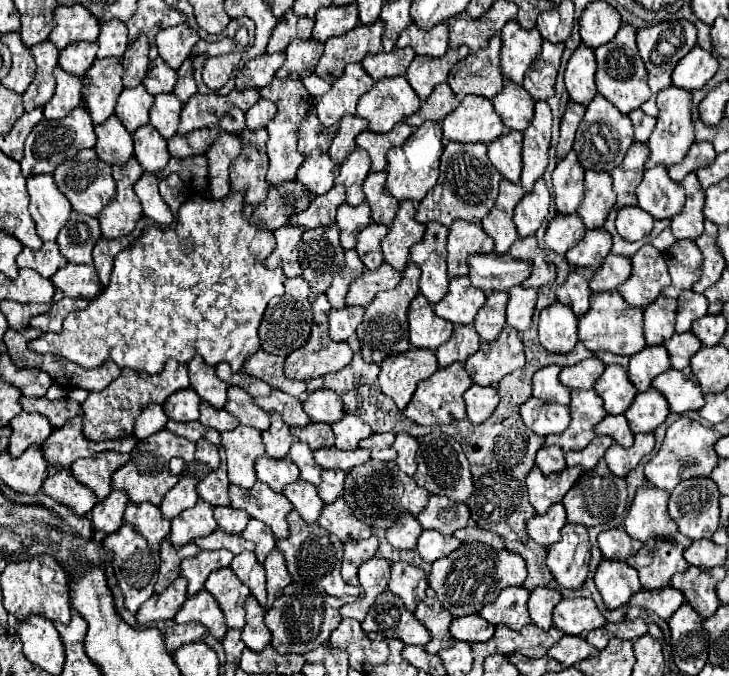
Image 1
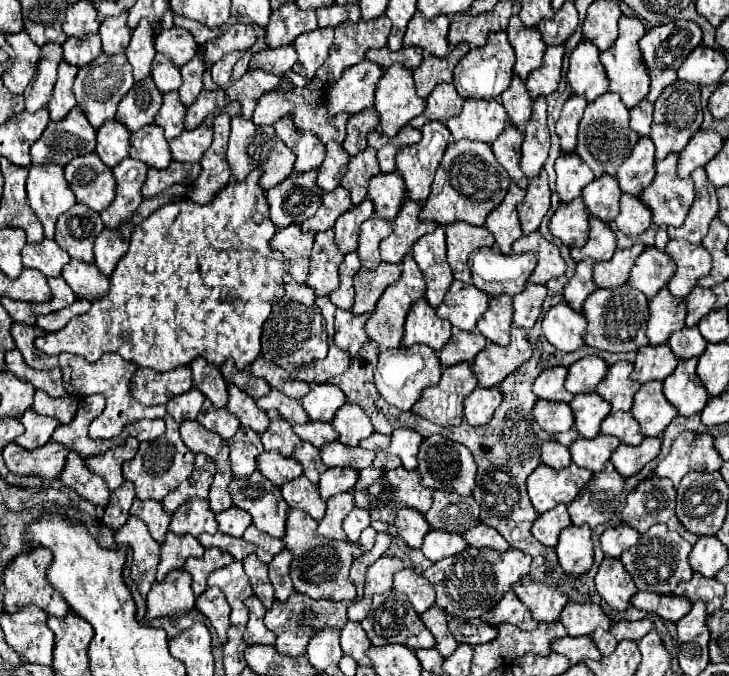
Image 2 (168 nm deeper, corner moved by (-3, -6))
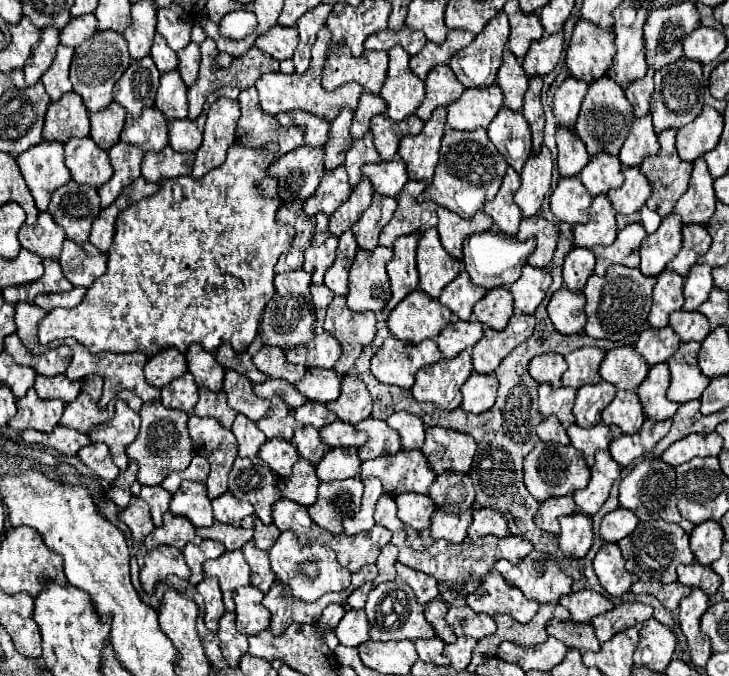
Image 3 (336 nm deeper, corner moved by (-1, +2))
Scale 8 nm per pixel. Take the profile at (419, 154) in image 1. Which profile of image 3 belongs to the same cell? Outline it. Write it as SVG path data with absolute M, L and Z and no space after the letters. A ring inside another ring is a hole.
M437 108L433 116L425 122L425 128L417 136L405 136L399 144L399 156L407 164L411 180L433 180L435 166L439 160L439 142L445 130L447 110Z

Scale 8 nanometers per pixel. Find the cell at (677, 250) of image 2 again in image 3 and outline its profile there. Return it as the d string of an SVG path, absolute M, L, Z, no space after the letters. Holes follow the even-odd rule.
M701 224L685 226L681 252L667 264L667 268L681 276L687 276L691 266L709 250L709 246L711 246L711 236L705 226L701 226Z

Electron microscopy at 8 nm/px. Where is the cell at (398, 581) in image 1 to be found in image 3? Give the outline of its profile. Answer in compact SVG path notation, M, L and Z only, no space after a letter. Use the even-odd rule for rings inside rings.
M399 562L395 564L395 568L397 568L397 576L401 580L405 580L413 588L419 604L427 604L429 600L433 600L433 598L439 596L437 580L433 580L429 574L419 572L419 570L411 570L407 566L401 566Z

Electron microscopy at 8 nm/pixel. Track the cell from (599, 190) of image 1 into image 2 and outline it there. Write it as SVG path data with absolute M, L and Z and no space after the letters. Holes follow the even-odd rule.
M601 176L591 184L587 184L581 192L581 198L589 216L593 218L611 222L615 220L615 216L619 216L621 190L613 176Z

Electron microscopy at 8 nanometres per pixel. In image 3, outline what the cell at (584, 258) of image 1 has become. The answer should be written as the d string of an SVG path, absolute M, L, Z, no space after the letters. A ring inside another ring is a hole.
M595 196L589 208L589 222L573 226L575 244L581 248L609 246L617 236L615 212L607 196Z

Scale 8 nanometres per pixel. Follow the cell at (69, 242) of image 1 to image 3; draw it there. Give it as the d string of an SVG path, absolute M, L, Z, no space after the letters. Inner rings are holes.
M71 180L69 184L63 184L61 188L57 188L57 192L53 192L49 210L57 224L63 226L67 238L83 244L89 240L91 224L101 210L97 188Z

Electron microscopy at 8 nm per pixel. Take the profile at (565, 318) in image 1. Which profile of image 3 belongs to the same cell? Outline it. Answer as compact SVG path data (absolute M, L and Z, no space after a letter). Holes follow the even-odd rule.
M559 288L549 300L549 318L561 334L577 334L585 326L585 296L583 292L571 292L569 288Z

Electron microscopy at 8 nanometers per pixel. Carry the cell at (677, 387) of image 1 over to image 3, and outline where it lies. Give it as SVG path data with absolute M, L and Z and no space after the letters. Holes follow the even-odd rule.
M685 342L669 358L671 386L667 390L667 398L677 404L697 400L709 384L709 378L703 376L697 364L699 346L701 346L699 342Z

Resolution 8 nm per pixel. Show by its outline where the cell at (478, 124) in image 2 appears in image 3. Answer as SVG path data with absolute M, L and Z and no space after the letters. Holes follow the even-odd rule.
M497 84L489 88L467 88L459 100L447 106L447 126L453 130L487 128L503 106L503 92Z

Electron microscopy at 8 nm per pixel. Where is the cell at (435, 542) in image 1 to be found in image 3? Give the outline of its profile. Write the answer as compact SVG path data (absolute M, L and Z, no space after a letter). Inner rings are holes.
M473 510L463 514L447 514L447 512L433 512L431 516L431 534L433 540L447 540L447 542L463 542L467 536L467 528L473 520Z

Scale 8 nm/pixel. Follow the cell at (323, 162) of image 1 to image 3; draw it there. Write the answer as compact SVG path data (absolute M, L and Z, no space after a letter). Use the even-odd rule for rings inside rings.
M343 108L339 116L331 122L329 140L325 144L325 168L327 170L333 170L345 162L345 152L351 148L351 142L353 142L349 134L351 118L353 118L353 110Z

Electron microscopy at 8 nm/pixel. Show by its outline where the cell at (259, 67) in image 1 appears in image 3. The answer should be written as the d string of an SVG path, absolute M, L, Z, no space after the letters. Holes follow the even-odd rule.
M273 26L265 34L261 34L255 40L255 46L267 54L271 54L275 60L287 60L293 56L295 48L299 44L299 34L297 28L281 28Z

